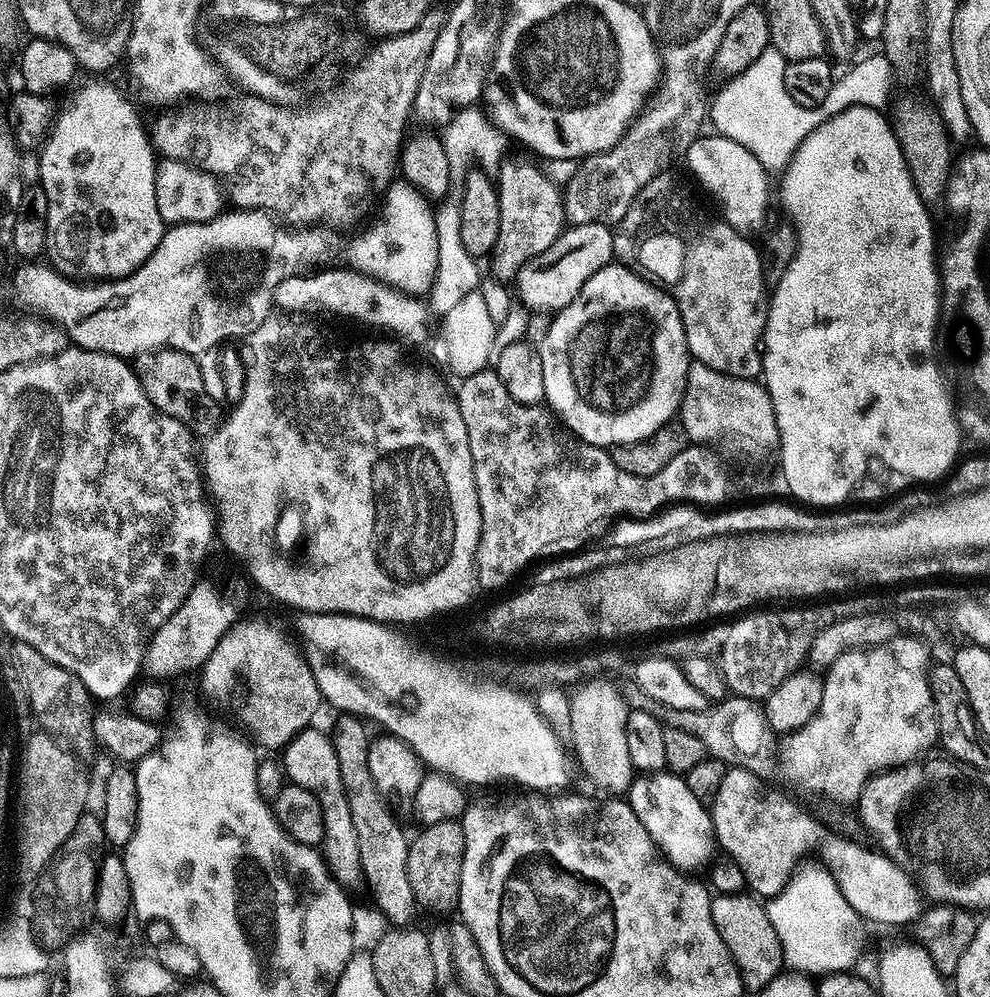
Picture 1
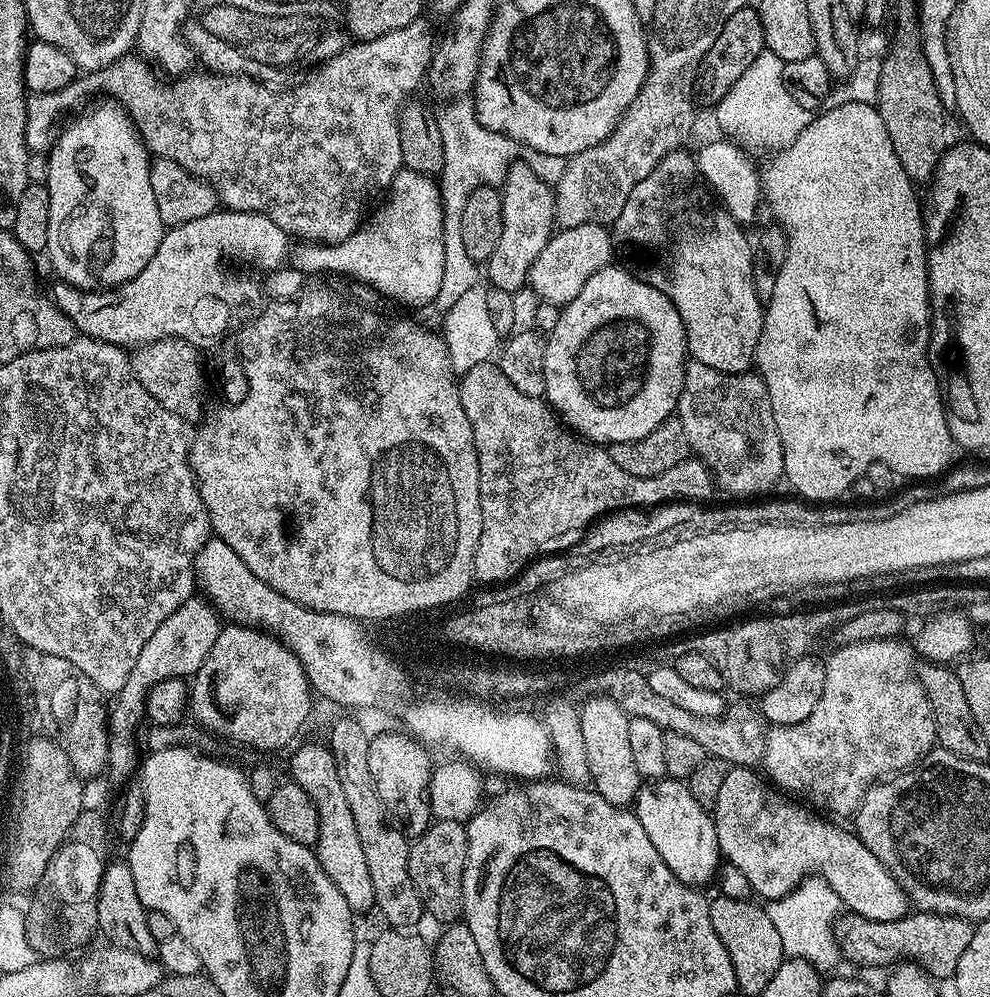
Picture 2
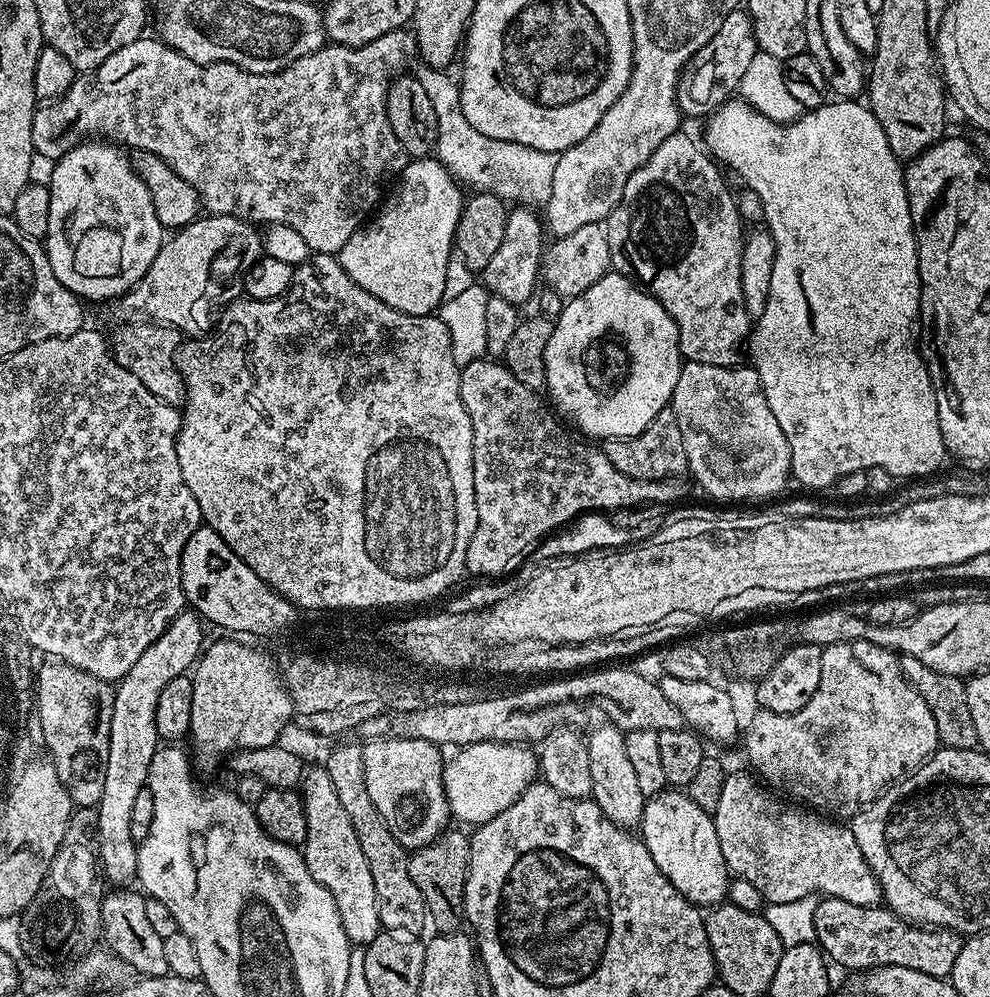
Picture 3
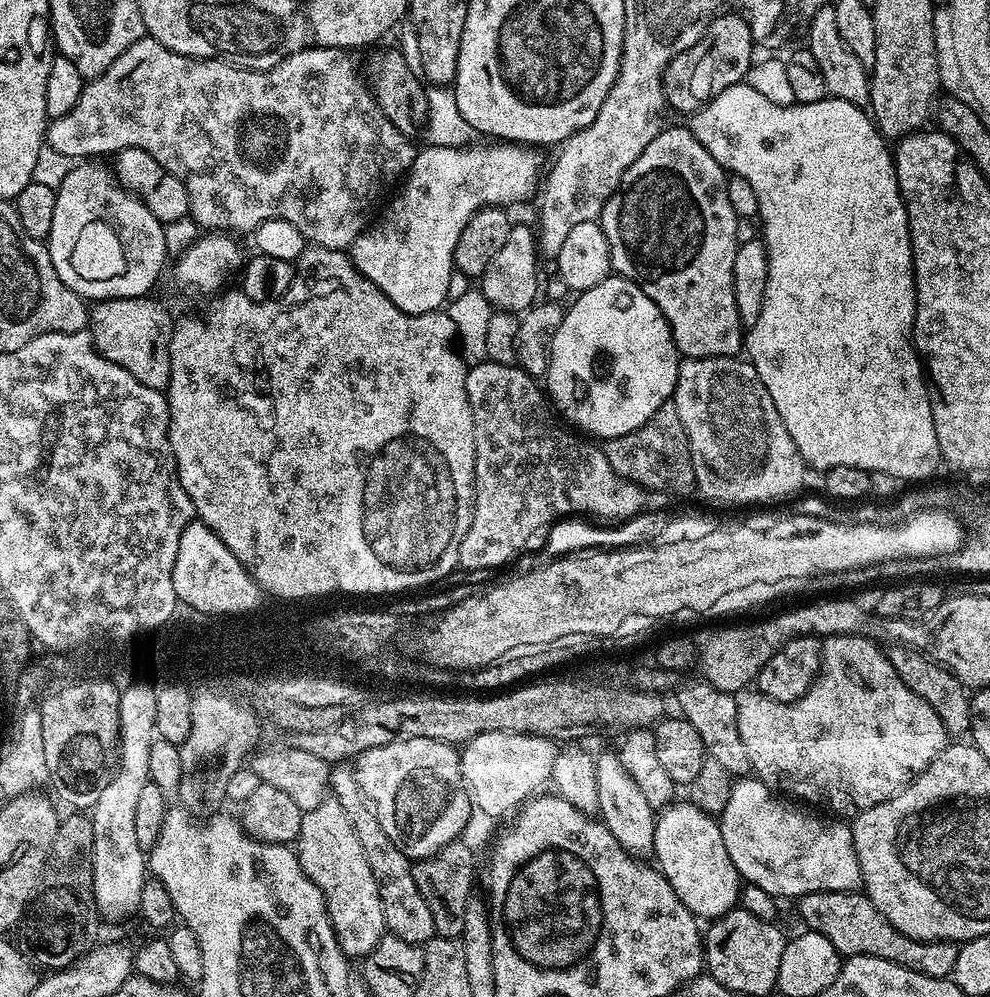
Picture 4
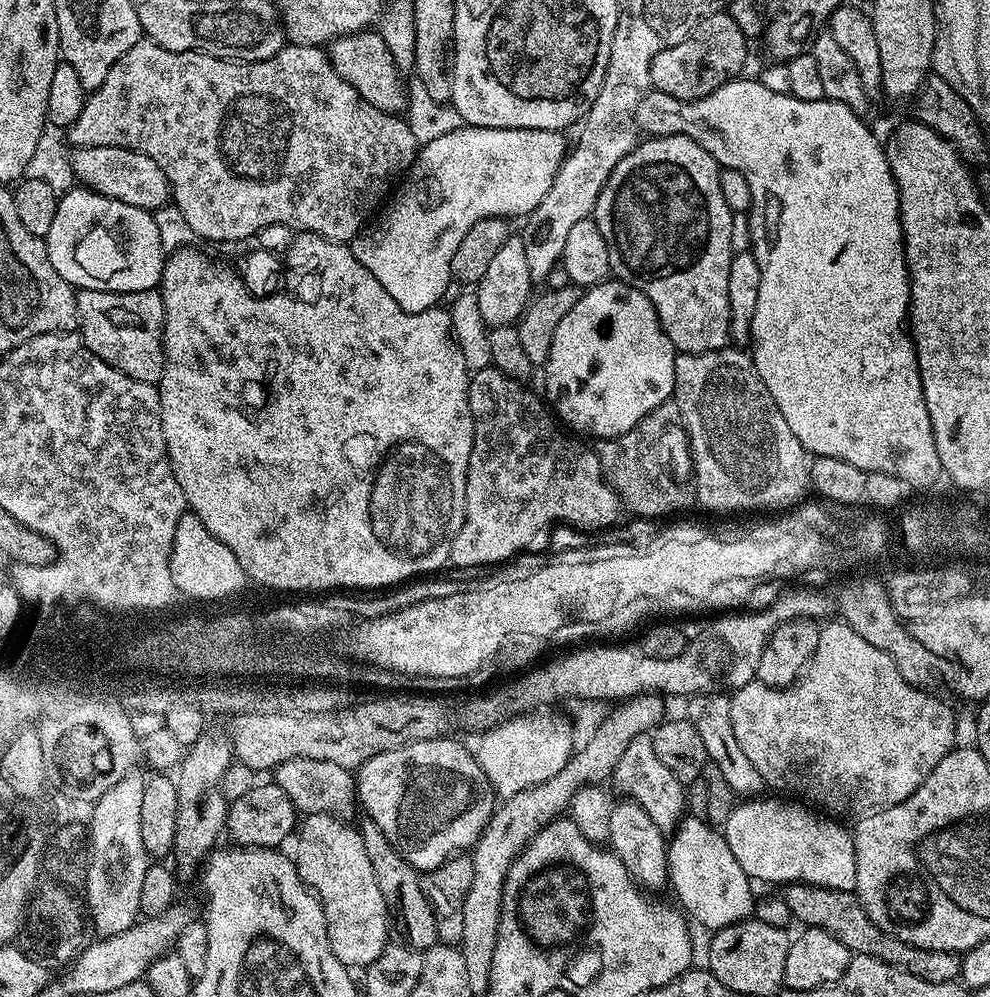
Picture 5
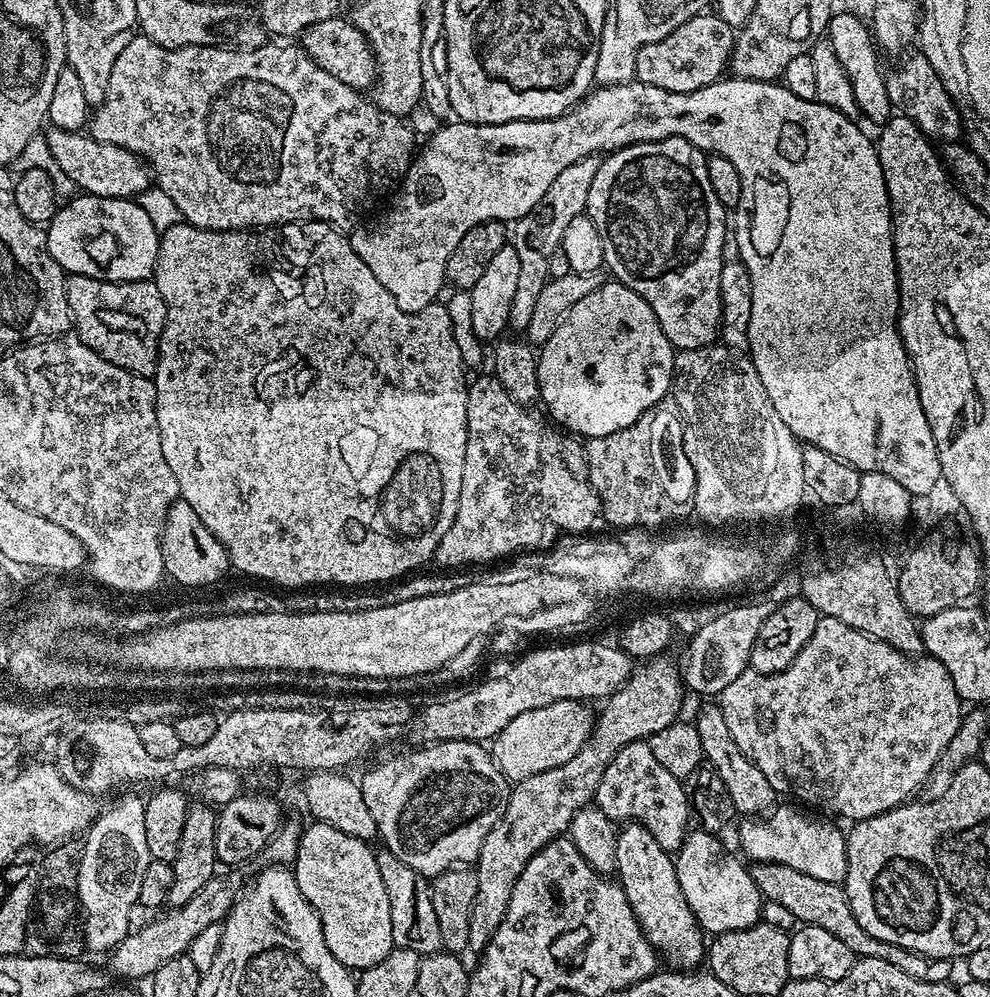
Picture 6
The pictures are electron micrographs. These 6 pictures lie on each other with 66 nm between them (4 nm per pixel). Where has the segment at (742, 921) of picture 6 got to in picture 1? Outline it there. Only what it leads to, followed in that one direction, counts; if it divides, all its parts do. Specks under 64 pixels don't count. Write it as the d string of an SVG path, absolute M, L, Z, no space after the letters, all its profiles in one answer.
M667 770L640 774L633 779L626 793L628 805L638 814L638 822L646 826L646 834L660 848L662 855L675 868L681 870L703 869L717 851L716 831L712 825L712 813L705 801L694 798L683 775Z

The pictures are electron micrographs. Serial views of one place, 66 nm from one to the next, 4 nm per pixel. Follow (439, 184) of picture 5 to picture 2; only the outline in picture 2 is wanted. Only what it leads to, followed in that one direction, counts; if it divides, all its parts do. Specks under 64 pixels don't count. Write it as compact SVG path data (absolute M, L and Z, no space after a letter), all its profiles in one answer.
M401 167L400 173L392 179L392 187L387 189L386 199L371 216L341 244L321 247L321 252L316 256L317 262L328 272L341 272L352 280L361 280L362 283L377 288L382 295L402 304L431 305L435 301L443 274L443 210L437 181L431 175Z

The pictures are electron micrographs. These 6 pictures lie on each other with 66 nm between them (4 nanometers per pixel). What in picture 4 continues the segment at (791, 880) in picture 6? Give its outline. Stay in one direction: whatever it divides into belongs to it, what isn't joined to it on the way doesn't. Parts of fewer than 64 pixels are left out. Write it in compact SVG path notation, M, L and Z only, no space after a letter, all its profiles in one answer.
M859 891L815 892L799 897L798 904L800 904L800 916L804 919L803 927L807 931L817 932L830 938L830 942L840 951L841 957L873 956L874 958L886 958L890 962L906 966L918 974L926 974L930 978L938 978L939 980L951 977L954 962L958 962L959 943L950 940L915 940L898 930L894 930L894 926L890 926L890 922L886 922L882 918L882 914L878 914L878 910L869 902L868 897Z

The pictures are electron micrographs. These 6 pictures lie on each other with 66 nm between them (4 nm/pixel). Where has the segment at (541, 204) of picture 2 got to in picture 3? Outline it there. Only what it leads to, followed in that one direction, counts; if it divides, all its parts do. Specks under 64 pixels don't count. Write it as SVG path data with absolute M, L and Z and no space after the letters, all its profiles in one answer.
M516 206L506 218L506 231L494 258L486 262L482 273L482 283L492 296L505 299L517 306L524 306L537 295L538 281L542 276L542 261L546 251L546 228L541 217L531 207Z

